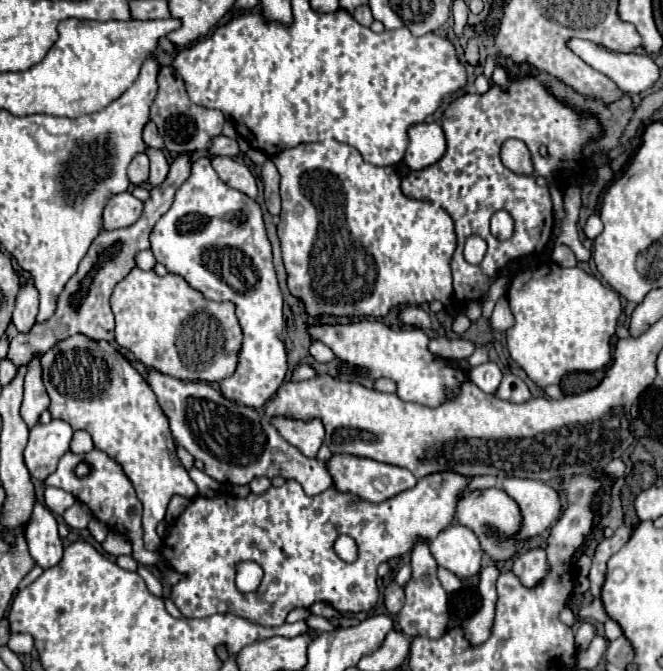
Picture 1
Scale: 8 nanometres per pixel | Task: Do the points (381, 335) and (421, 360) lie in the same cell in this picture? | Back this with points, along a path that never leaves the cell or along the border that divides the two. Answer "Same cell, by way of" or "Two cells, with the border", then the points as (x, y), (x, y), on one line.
Same cell, by way of (384, 360), (418, 363)

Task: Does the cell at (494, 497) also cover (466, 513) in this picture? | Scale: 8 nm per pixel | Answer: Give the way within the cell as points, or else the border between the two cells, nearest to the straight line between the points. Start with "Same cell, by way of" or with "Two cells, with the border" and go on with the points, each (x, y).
Same cell, by way of (480, 502)

